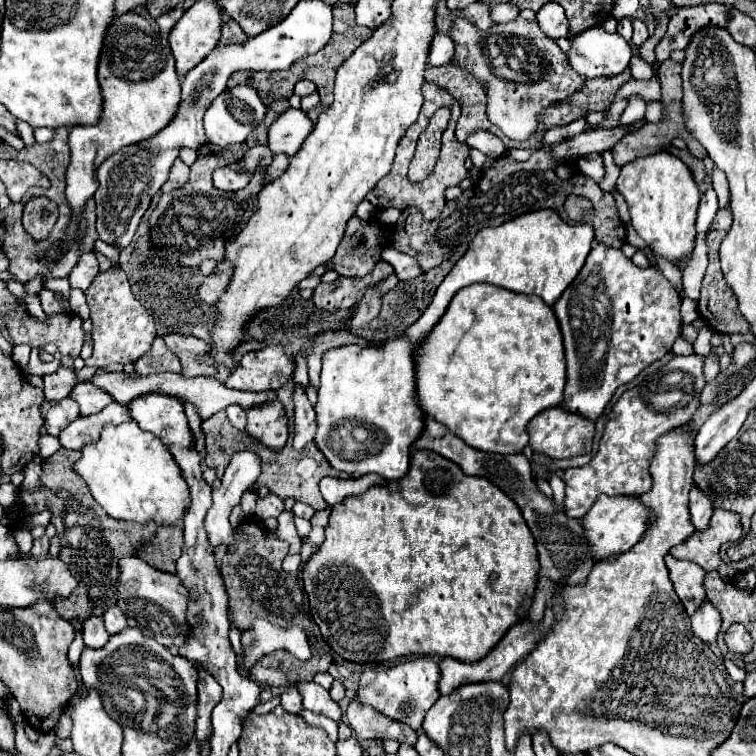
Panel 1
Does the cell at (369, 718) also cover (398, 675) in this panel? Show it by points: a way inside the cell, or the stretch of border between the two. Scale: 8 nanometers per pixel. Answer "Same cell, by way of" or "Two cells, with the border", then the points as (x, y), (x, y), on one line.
Two cells, with the border (356, 698), (362, 705), (369, 705), (394, 721), (406, 723), (408, 727), (415, 729), (417, 732)

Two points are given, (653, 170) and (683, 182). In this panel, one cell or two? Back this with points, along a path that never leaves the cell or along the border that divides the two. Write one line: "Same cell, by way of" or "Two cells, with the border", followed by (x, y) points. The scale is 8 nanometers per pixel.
Same cell, by way of (658, 186)

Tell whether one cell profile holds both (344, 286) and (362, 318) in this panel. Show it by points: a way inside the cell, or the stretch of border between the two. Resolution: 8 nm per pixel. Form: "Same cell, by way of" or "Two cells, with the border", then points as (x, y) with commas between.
Two cells, with the border (352, 311), (362, 300), (368, 289), (378, 286), (384, 279), (387, 279), (394, 273)

